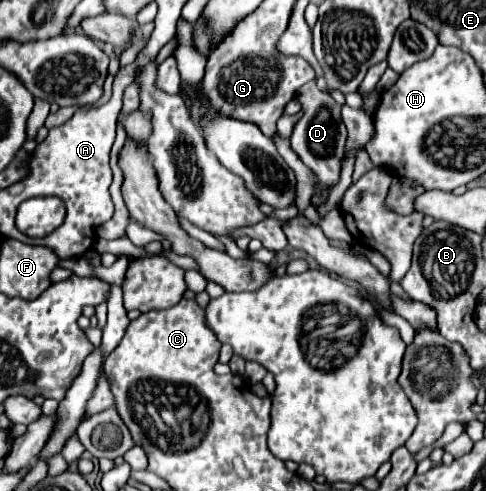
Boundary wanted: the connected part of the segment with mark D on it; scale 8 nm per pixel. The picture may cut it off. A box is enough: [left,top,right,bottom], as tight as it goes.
[291,80,347,190]

